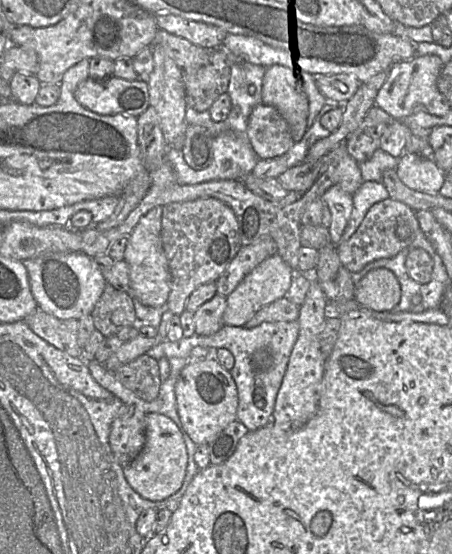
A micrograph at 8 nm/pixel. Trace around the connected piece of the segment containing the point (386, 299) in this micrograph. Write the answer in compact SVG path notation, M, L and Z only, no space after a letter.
M388 268L372 269L355 283L355 300L376 312L391 311L400 299L400 282Z

